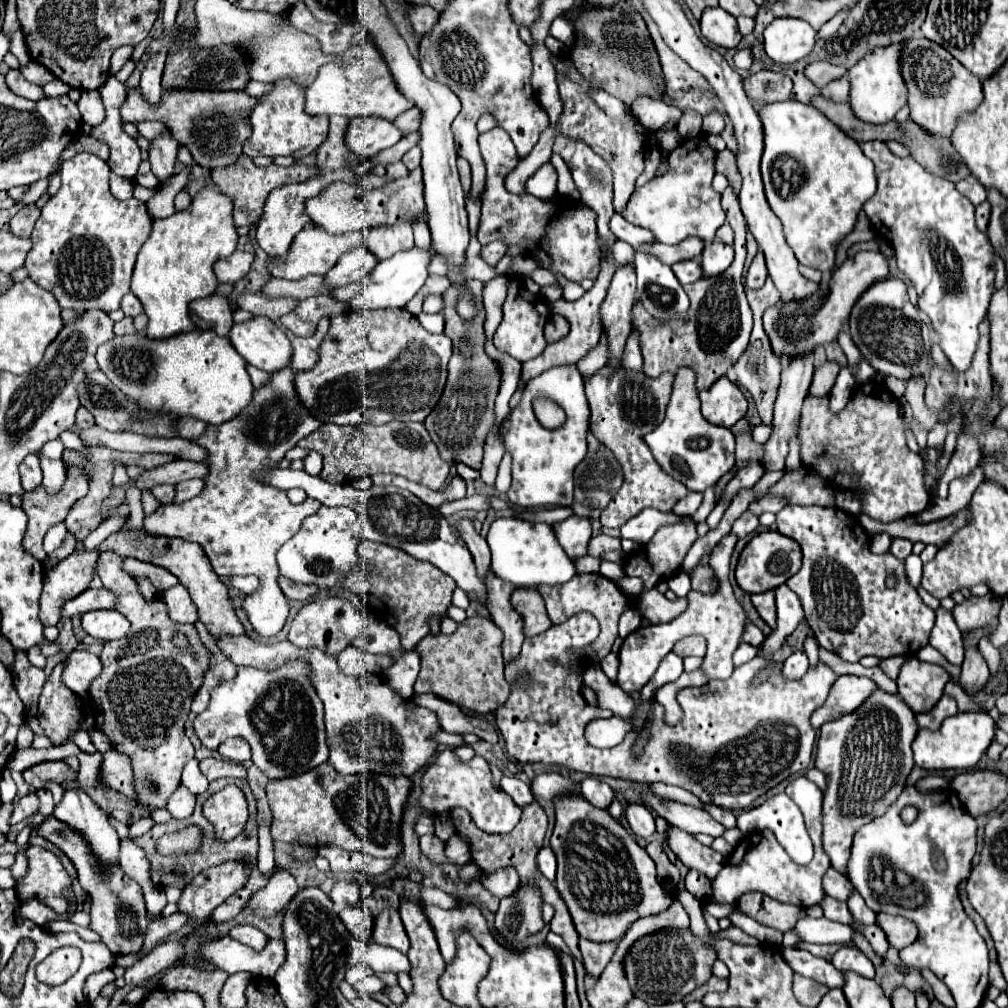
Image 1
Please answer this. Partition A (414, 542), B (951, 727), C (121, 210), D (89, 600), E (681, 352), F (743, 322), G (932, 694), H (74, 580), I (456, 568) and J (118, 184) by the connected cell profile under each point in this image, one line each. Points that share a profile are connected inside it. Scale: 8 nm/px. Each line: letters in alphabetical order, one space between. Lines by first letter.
A I
B
C
D
E F
G
H
J

